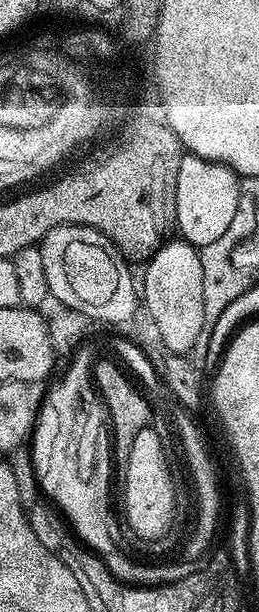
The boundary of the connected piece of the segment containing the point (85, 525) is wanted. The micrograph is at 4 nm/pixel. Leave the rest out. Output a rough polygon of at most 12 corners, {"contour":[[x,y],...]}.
{"contour":[[88,408],[62,482],[61,513],[120,582],[165,586],[186,560],[137,566],[106,523],[112,430]]}

